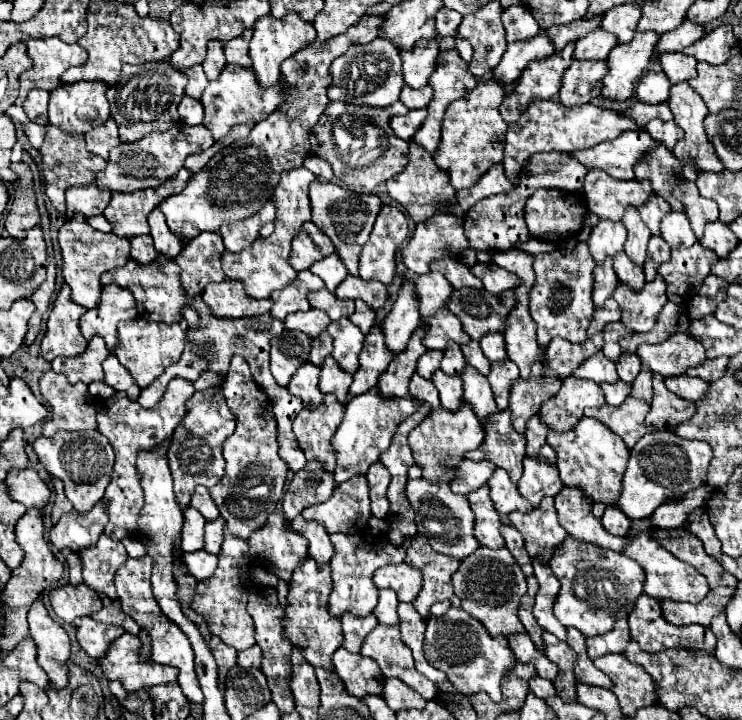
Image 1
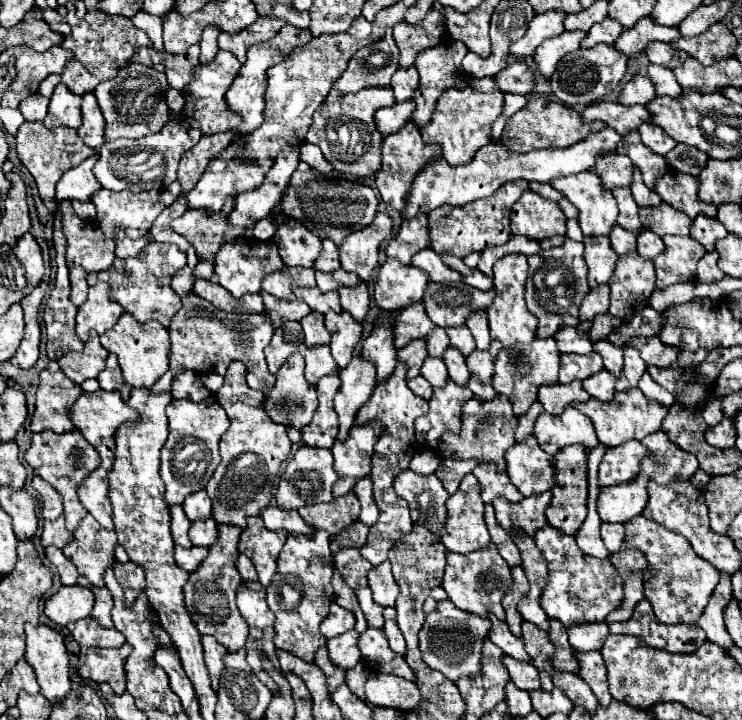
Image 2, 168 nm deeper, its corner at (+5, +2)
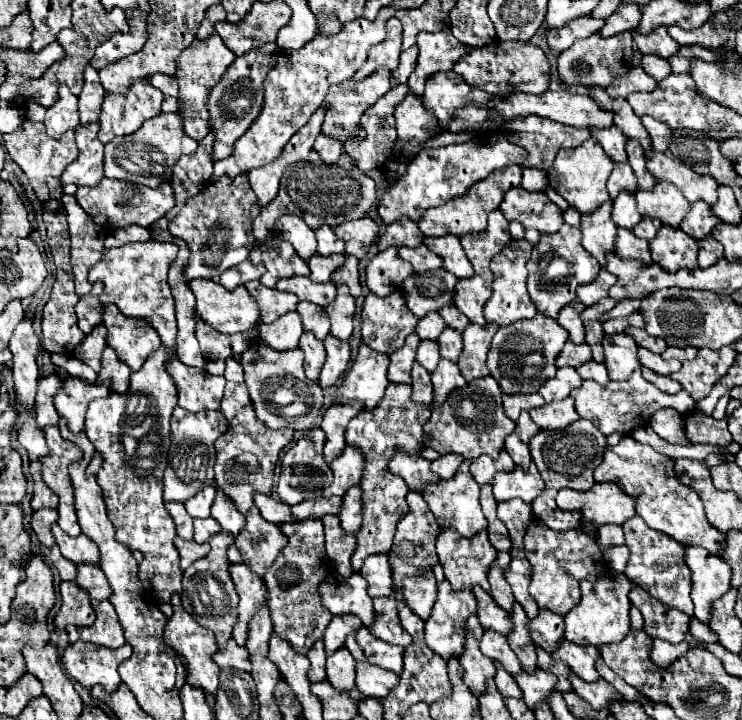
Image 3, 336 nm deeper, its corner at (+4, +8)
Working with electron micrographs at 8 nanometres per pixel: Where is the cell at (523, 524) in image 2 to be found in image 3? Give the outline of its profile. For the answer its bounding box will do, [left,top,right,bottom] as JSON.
[494,463,544,503]

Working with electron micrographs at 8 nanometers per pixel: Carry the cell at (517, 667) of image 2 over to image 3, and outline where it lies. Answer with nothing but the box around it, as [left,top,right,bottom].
[480,629,522,675]

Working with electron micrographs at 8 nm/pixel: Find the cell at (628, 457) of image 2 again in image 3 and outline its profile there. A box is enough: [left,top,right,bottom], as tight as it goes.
[594,435,724,553]

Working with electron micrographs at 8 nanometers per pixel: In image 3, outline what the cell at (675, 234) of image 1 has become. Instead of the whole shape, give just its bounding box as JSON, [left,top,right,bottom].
[636,181,690,227]

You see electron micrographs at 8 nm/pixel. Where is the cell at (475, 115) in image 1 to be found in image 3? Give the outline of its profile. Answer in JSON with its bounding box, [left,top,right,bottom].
[422,71,492,125]

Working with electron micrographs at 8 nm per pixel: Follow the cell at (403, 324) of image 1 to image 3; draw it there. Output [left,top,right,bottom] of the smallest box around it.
[334,345,388,409]

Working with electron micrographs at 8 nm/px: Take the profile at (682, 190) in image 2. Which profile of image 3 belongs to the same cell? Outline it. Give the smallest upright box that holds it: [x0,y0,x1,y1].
[646,149,718,205]

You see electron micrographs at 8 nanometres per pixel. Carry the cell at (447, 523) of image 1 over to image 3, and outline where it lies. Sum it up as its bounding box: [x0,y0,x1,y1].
[388,449,438,489]

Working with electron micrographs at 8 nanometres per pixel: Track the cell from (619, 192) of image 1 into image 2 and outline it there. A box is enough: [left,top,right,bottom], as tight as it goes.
[593,155,633,191]

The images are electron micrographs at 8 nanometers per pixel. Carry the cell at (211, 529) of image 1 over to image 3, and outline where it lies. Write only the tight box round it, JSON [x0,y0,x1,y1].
[194,517,220,543]

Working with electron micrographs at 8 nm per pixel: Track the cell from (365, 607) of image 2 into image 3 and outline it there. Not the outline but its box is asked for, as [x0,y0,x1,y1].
[318,573,374,625]

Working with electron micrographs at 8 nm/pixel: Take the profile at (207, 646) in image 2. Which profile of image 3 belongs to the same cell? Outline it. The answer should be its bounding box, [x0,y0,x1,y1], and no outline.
[164,593,220,693]

